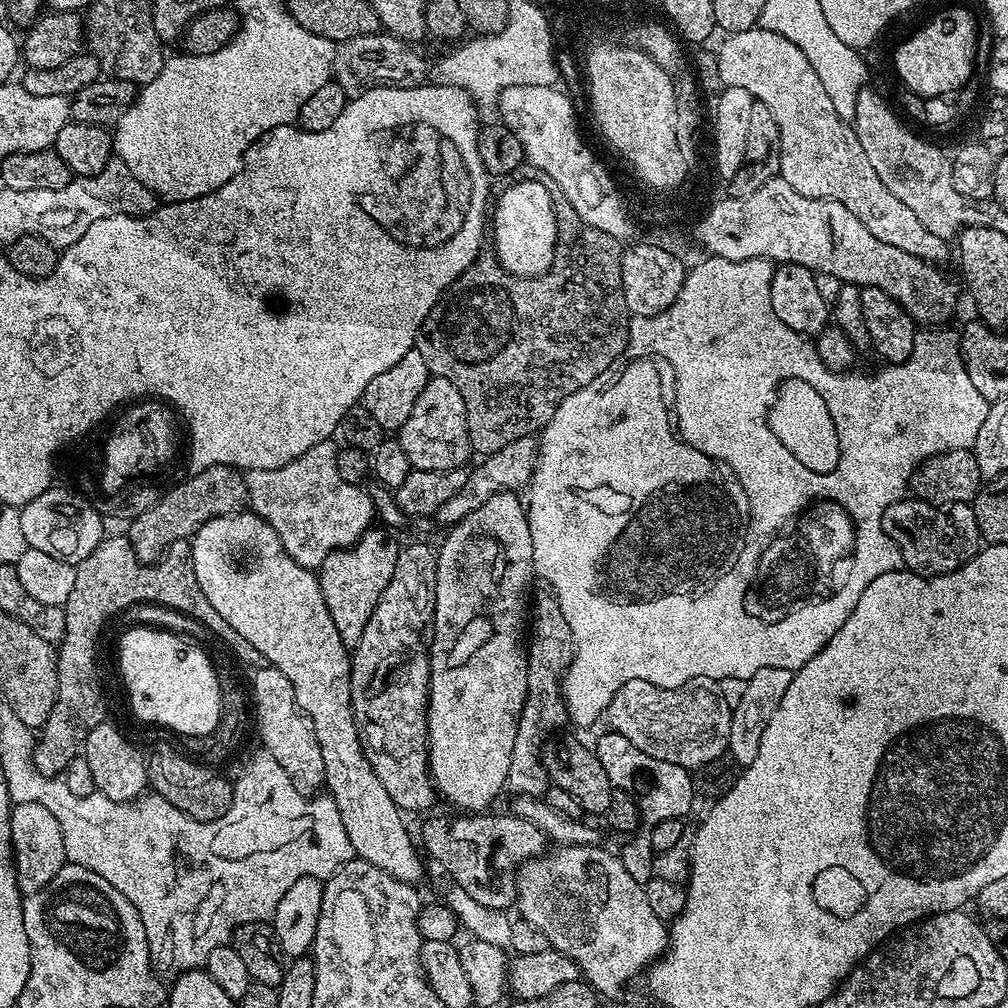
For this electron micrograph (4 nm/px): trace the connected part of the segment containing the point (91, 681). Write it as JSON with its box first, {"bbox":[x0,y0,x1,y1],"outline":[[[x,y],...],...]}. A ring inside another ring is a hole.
{"bbox":[32,534,265,776],"outline":[[[108,534],[87,558],[75,565],[74,590],[70,592],[68,601],[62,605],[66,614],[66,634],[58,645],[56,654],[58,694],[54,702],[54,710],[50,710],[50,718],[46,718],[44,727],[39,729],[36,747],[32,749],[34,762],[38,766],[38,770],[45,776],[60,776],[66,765],[76,756],[81,755],[90,730],[94,730],[94,726],[105,723],[104,696],[100,693],[100,680],[96,677],[96,643],[100,640],[100,631],[103,630],[104,623],[111,616],[117,615],[116,617],[119,617],[125,609],[134,607],[136,604],[171,606],[200,620],[209,633],[212,631],[218,639],[225,640],[229,650],[242,663],[252,664],[253,669],[265,667],[264,656],[258,654],[258,650],[254,650],[254,646],[250,646],[250,642],[246,642],[246,638],[242,638],[242,634],[238,634],[238,630],[234,630],[234,626],[230,626],[226,622],[226,618],[222,618],[222,614],[218,614],[218,610],[214,610],[214,606],[210,606],[210,602],[206,602],[206,594],[202,594],[202,590],[198,586],[198,578],[192,569],[192,561],[186,555],[189,548],[188,540],[179,540],[172,544],[172,547],[168,549],[166,555],[159,562],[145,564],[134,554],[131,544],[128,543],[127,535],[112,536],[112,534]]]}

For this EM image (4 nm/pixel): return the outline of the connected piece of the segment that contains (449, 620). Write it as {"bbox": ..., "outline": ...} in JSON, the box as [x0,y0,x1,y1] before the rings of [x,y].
{"bbox":[428,492,534,814],"outline":[[[499,492],[478,510],[470,510],[462,522],[451,525],[447,529],[448,537],[444,545],[439,545],[436,554],[436,609],[432,615],[430,633],[430,686],[428,687],[428,771],[432,773],[432,783],[441,797],[444,796],[453,804],[453,809],[464,814],[480,814],[496,800],[496,795],[505,791],[510,770],[510,750],[514,750],[516,726],[520,722],[520,711],[524,709],[524,699],[528,696],[528,654],[526,651],[526,604],[528,587],[534,581],[534,546],[530,542],[530,526],[523,499],[519,500],[516,492]]]}

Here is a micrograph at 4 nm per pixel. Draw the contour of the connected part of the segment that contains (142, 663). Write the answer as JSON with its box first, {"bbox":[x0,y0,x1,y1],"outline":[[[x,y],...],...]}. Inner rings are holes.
{"bbox":[120,626,222,738],"outline":[[[132,626],[120,640],[120,676],[128,691],[128,704],[140,720],[181,732],[184,736],[195,738],[211,736],[220,724],[222,711],[222,680],[216,677],[212,660],[199,648],[199,643],[169,630],[155,626]]]}

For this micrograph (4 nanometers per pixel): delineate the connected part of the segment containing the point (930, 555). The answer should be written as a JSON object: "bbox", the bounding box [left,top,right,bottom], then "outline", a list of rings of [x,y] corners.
{"bbox":[884,498,982,576],"outline":[[[901,498],[896,501],[893,512],[884,517],[884,527],[902,554],[904,568],[909,572],[915,572],[918,576],[941,576],[947,572],[958,570],[982,547],[982,537],[971,504],[946,504],[940,507],[928,504],[925,500]]]}

